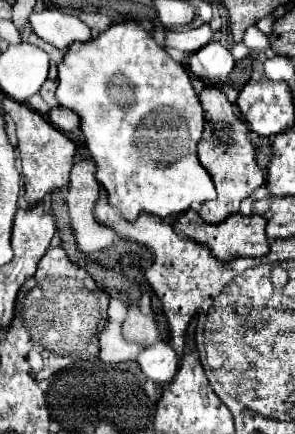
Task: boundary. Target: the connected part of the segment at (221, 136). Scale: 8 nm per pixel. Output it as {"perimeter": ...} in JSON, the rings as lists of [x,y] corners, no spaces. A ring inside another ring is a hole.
{"perimeter":[[[207,85],[199,93],[199,101],[205,111],[205,129],[203,129],[203,137],[197,145],[197,157],[199,157],[201,165],[211,173],[211,179],[217,189],[217,199],[207,201],[201,207],[199,215],[207,223],[221,223],[223,219],[227,219],[229,215],[239,211],[239,203],[245,197],[249,197],[259,185],[263,185],[265,177],[263,177],[261,167],[255,161],[255,147],[249,139],[251,131],[249,131],[247,123],[237,115],[237,107],[233,103],[229,103],[223,89],[215,87],[215,85]]]}

